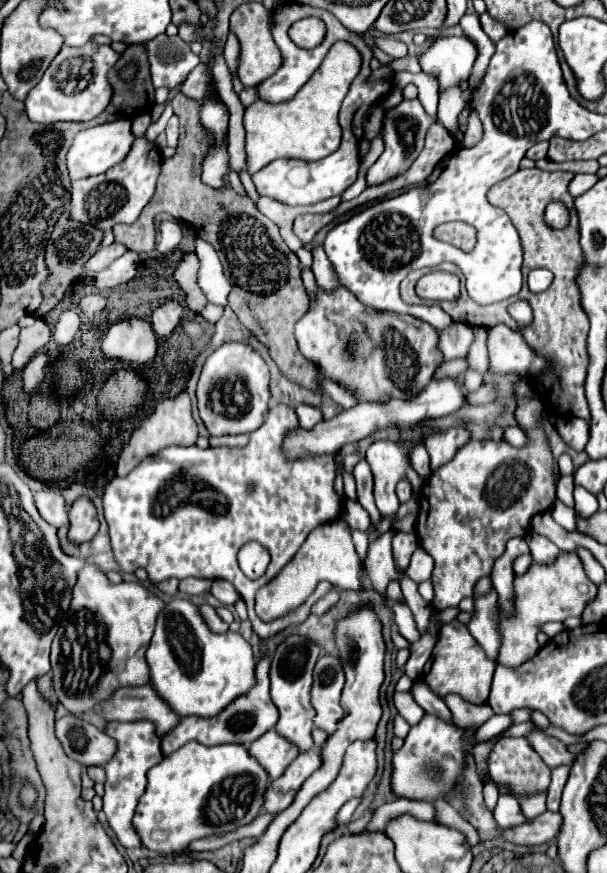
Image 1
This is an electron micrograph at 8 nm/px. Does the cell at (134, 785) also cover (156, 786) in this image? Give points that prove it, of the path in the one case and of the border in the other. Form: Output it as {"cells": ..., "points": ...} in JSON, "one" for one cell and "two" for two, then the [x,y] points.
{"cells":"two","points":[[140,840],[132,825],[133,814],[135,813],[139,798],[145,793],[147,772],[153,766],[162,762],[164,757]]}

